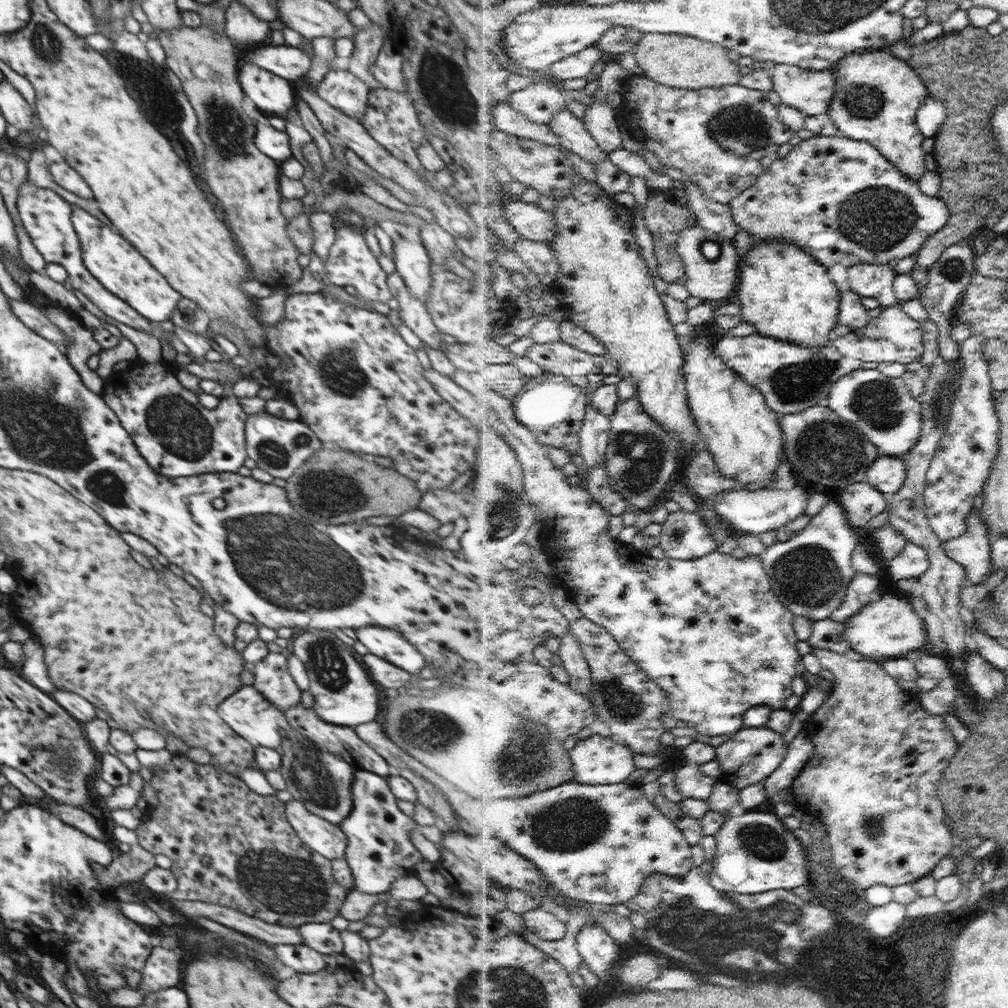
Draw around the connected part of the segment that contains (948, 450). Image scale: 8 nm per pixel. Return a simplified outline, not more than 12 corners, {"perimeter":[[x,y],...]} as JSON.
{"perimeter":[[959,346],[960,382],[924,490],[944,543],[968,519],[998,452],[984,350]]}

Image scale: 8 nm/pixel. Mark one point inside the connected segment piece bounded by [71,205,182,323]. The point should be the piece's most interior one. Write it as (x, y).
(110, 258)

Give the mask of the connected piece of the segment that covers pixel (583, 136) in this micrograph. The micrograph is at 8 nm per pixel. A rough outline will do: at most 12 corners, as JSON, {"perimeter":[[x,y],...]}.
{"perimeter":[[567,107],[550,125],[566,150],[593,166],[610,154]]}

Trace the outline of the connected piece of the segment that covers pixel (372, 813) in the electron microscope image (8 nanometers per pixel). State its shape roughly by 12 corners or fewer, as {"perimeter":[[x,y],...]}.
{"perimeter":[[357,769],[339,827],[353,890],[386,893],[424,859],[387,777]]}

